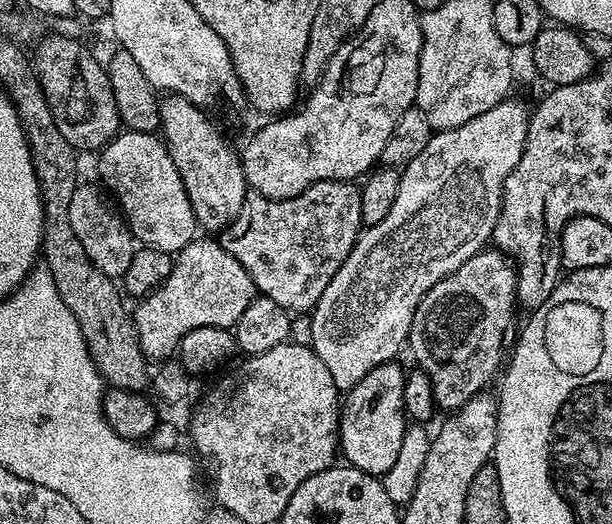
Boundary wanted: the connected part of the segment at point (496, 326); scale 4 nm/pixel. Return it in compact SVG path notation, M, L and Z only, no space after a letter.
M485 247L475 253L462 267L446 275L430 291L426 291L422 304L414 311L412 326L408 332L407 348L412 348L415 364L430 379L437 406L444 411L461 409L474 394L481 392L492 376L499 374L506 357L504 336L512 325L512 312L518 309L514 273L499 249Z

